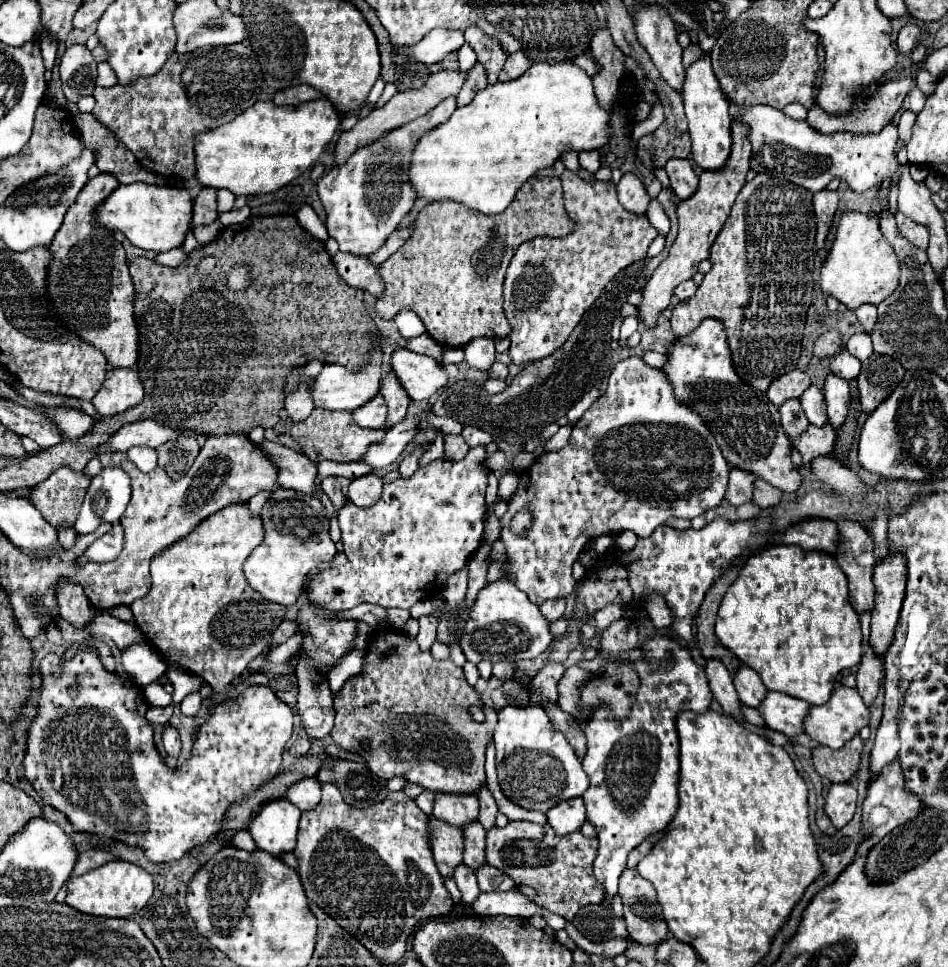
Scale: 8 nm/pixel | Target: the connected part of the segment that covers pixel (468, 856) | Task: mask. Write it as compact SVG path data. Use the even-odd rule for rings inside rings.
M469 821L463 829L465 849L463 849L463 861L471 869L477 869L481 863L485 863L485 829L479 821Z

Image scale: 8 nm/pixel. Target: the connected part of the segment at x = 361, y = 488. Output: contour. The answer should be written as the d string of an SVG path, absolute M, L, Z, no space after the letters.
M369 473L351 481L347 497L359 507L367 507L381 497L381 487L383 487L383 481L375 473Z

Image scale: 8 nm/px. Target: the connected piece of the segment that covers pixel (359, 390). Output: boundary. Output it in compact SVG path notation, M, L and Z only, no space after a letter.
M379 337L379 347L373 349L371 363L361 373L345 373L343 367L337 367L335 363L327 363L323 367L323 371L313 381L307 383L315 407L329 409L329 411L339 411L339 409L351 411L351 409L361 407L369 399L373 399L379 393L379 365L381 365L381 357L379 355L381 355L381 343L383 343L383 337Z

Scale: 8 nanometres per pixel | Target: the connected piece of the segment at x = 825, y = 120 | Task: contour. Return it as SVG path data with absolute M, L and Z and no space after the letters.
M903 77L903 79L895 79L895 81L887 81L885 85L881 85L881 87L877 89L877 93L875 93L865 105L861 105L859 109L853 109L853 111L845 113L843 119L829 117L829 113L821 111L821 107L815 103L815 105L809 109L809 113L807 113L807 123L809 123L811 127L815 127L819 133L877 133L877 131L881 131L881 129L887 125L887 121L891 121L893 115L899 111L901 103L903 103L905 95L911 91L911 87L913 87L911 77L907 77L907 79Z

